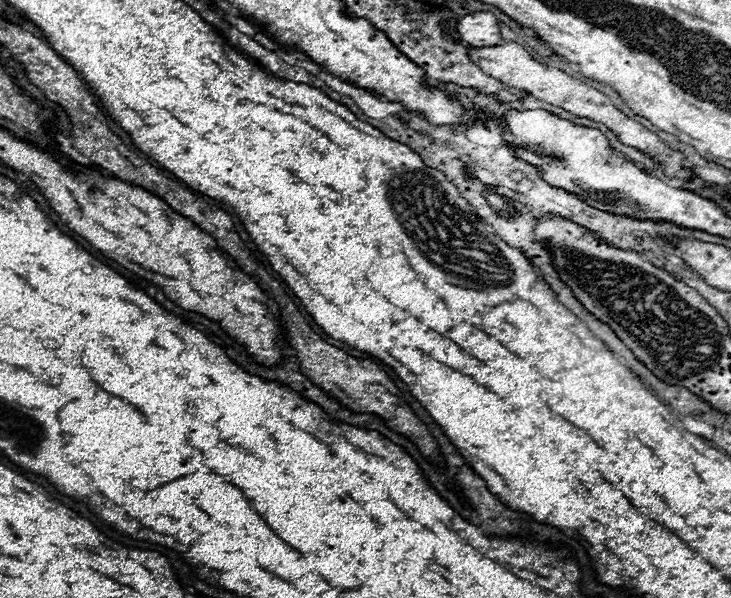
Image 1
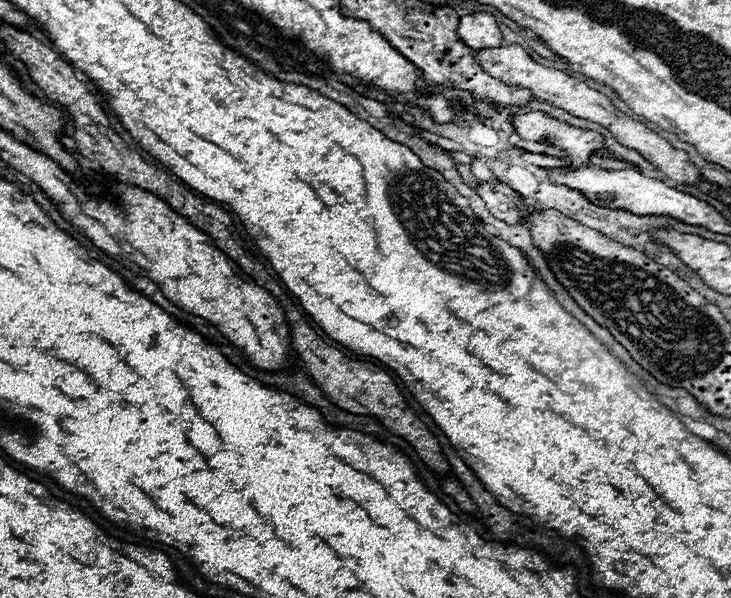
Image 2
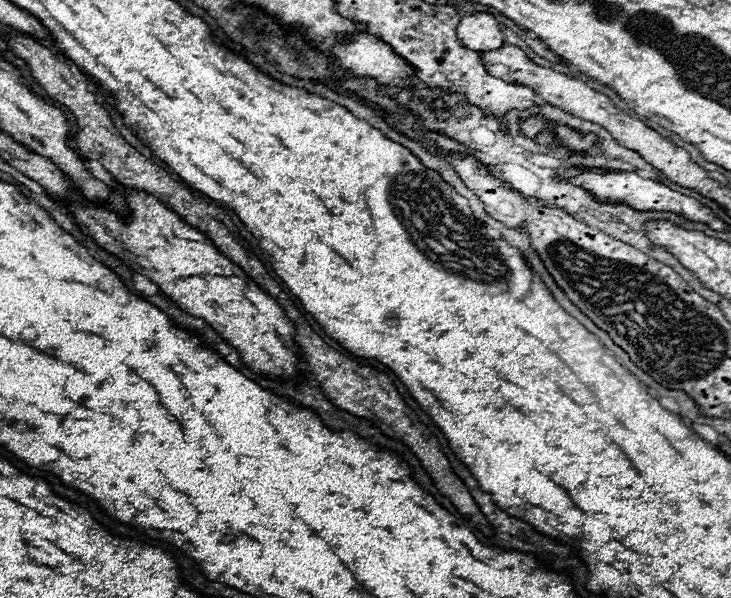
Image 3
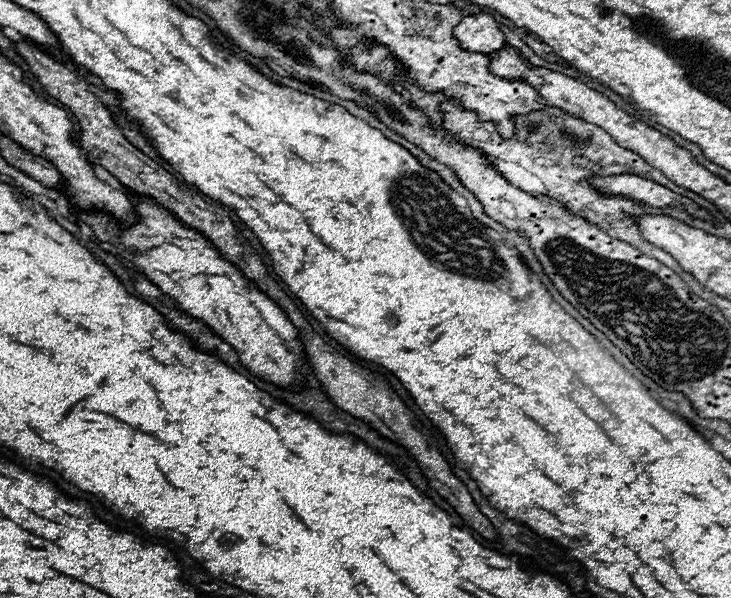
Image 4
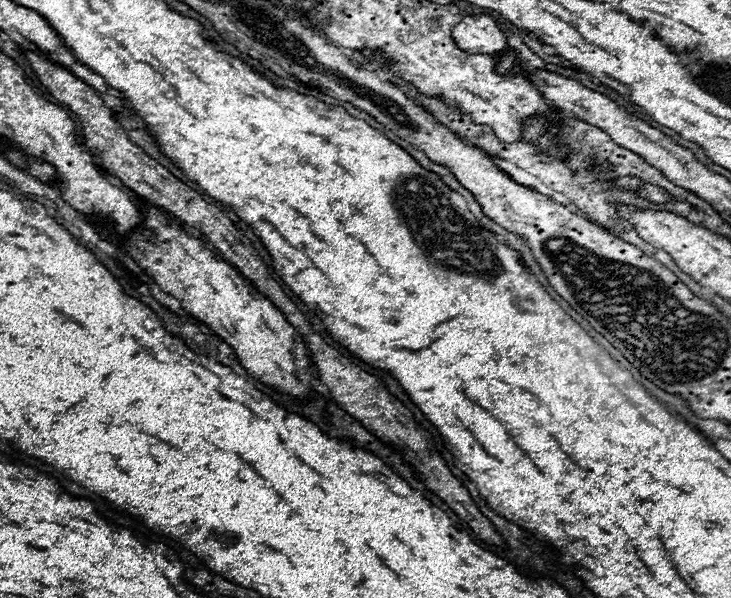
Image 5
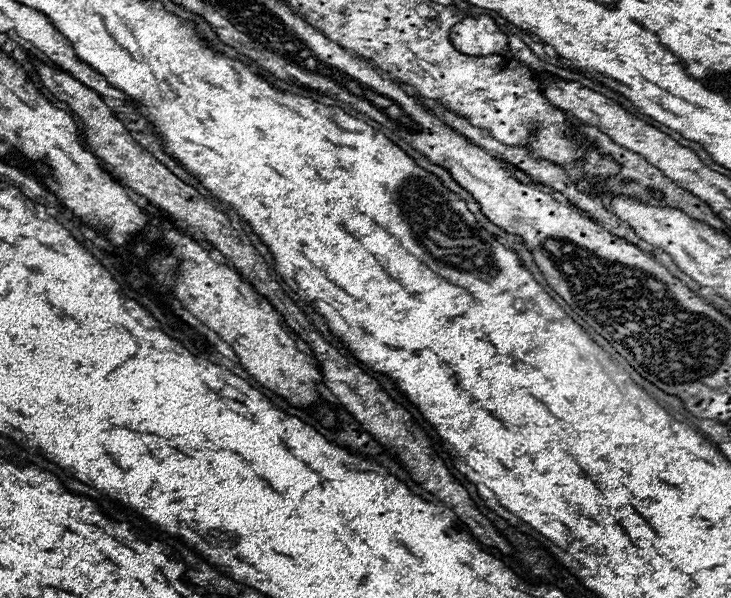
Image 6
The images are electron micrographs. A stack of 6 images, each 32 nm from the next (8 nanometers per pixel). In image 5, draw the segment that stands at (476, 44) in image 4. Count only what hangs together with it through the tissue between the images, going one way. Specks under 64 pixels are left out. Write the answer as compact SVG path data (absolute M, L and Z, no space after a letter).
M464 16L458 26L452 28L452 40L468 54L498 54L506 50L506 36L498 30L492 16Z

